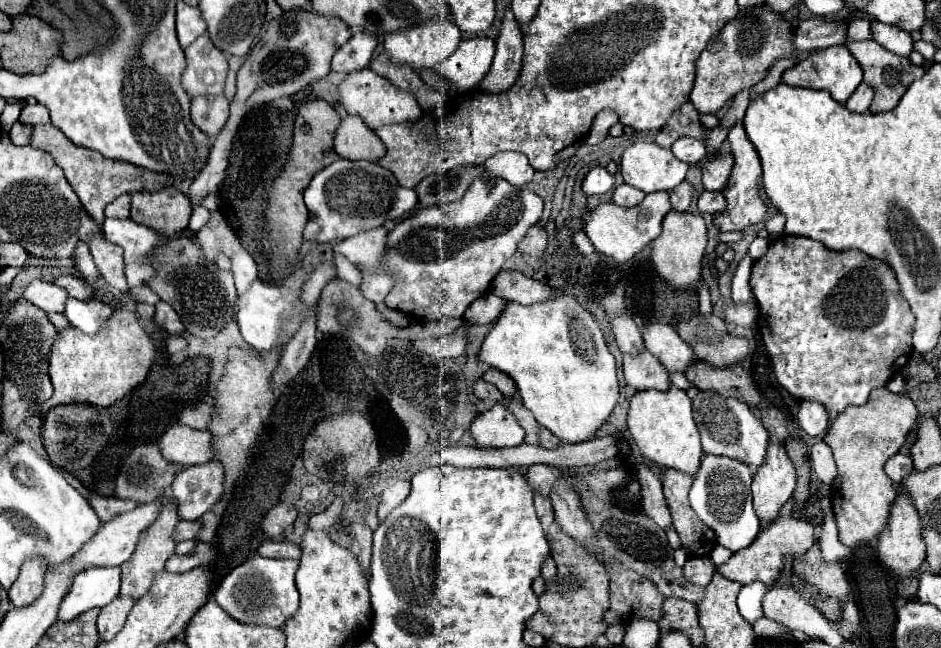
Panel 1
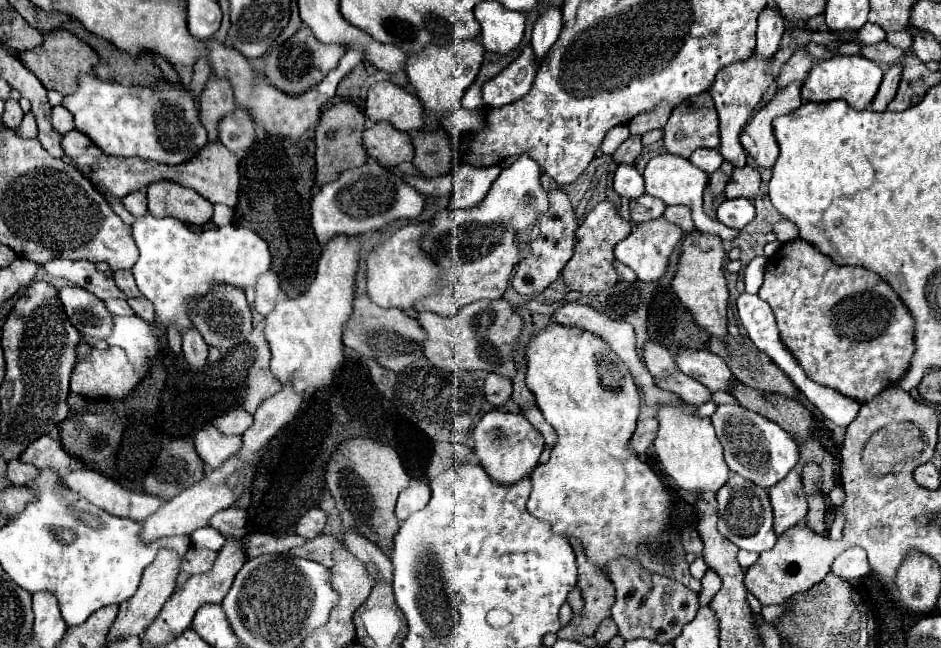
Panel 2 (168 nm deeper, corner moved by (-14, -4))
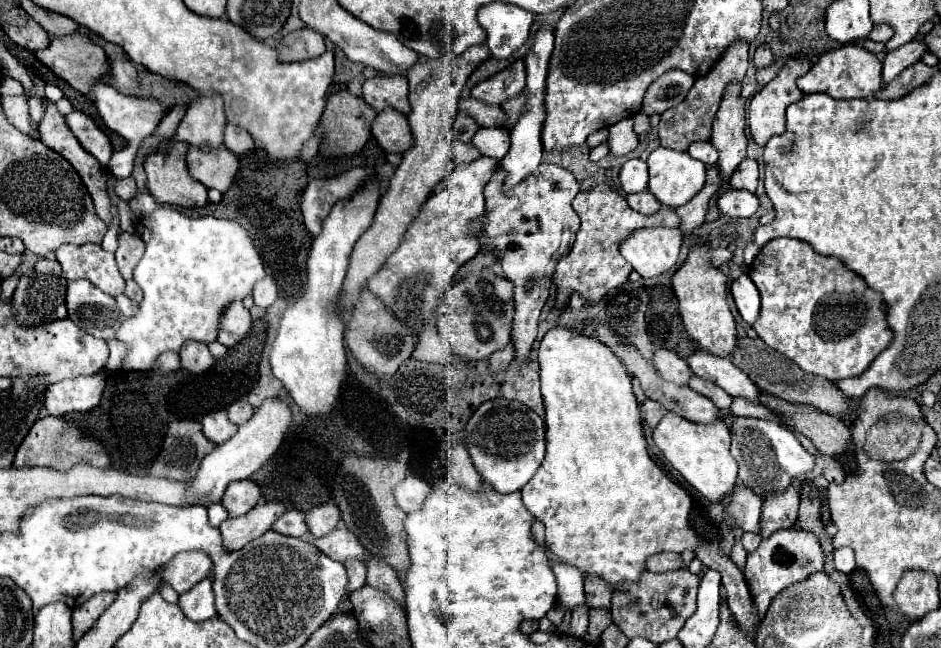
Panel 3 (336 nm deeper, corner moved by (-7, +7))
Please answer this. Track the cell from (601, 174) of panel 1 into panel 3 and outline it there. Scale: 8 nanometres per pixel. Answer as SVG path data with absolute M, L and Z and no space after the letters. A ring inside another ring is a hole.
M629 159L623 169L621 169L621 187L623 191L629 193L641 193L647 191L647 183L649 183L649 171L647 171L647 163L641 159Z

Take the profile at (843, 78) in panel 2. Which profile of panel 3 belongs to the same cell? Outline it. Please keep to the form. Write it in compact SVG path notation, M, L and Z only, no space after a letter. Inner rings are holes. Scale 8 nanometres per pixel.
M843 45L833 51L827 51L819 57L819 61L811 67L811 71L797 79L797 87L807 93L827 93L833 99L855 99L855 97L869 97L871 93L883 87L881 81L881 61L871 51L863 49L861 45Z

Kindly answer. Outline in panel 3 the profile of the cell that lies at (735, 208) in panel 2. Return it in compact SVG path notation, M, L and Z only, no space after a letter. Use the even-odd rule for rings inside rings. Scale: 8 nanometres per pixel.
M727 189L717 199L719 211L729 217L751 217L755 215L759 201L753 193L743 189Z

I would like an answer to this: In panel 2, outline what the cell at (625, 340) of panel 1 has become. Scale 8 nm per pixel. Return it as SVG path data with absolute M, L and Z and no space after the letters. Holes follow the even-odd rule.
M648 340L642 348L642 354L644 354L644 364L652 376L664 378L664 376L670 376L678 370L674 364L674 356L658 342Z

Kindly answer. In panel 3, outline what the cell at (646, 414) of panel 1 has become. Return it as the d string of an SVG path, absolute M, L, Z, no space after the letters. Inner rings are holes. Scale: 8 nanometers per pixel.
M667 413L655 427L653 441L661 449L665 459L671 461L671 465L685 477L685 481L691 483L709 501L719 503L733 493L733 489L737 485L739 467L729 451L731 433L723 421L699 425L699 423L691 423L683 417L679 417L675 413Z

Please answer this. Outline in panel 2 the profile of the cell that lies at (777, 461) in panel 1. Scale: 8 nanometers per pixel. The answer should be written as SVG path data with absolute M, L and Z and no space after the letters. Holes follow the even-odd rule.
M790 472L784 482L778 482L768 490L770 502L774 508L774 530L776 534L782 534L784 530L798 524L806 512L806 494L802 486L802 478L798 472Z

